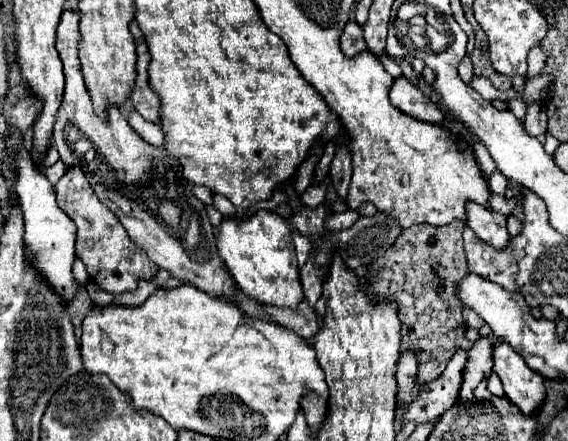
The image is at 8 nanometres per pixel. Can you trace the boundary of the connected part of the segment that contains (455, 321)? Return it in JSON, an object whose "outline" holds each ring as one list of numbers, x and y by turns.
{"outline":[[461,220,447,226,413,224,371,264,371,274,363,276,369,282,371,298,391,298,397,302,401,318,401,350,415,350,419,354,419,382,435,380,465,338,463,304,453,292,455,282,467,274,461,238,463,230,465,222]]}

